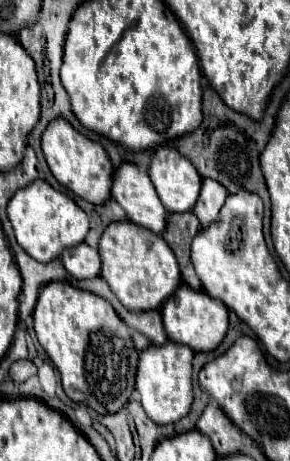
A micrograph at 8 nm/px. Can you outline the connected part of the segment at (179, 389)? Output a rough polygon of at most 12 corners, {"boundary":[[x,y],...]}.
{"boundary":[[185,344],[139,352],[135,390],[145,414],[175,424],[193,402]]}

